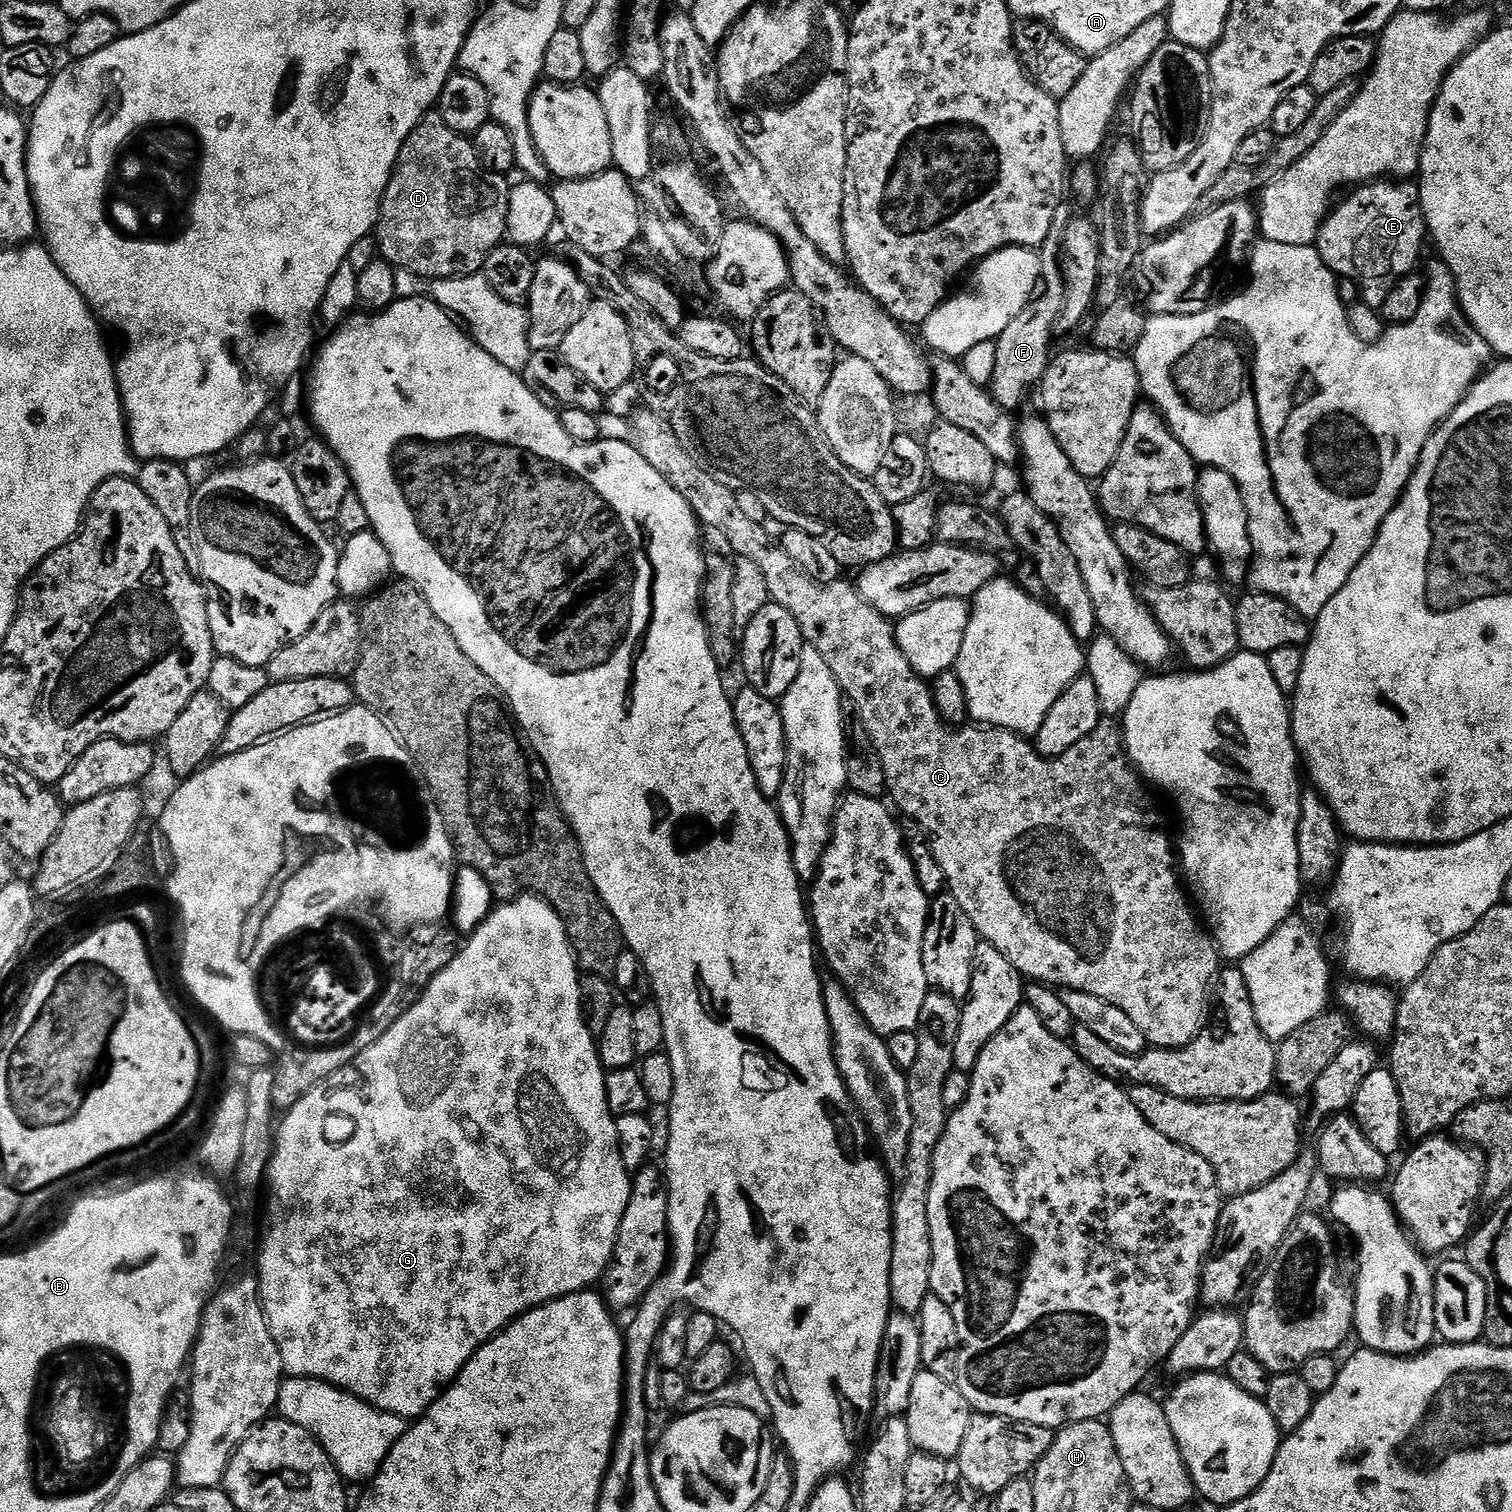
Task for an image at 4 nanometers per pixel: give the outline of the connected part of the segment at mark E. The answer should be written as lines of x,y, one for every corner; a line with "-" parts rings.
1381,178
1353,187
1348,194
1329,211
1314,247
1331,272
1337,277
1353,279
1360,287
1362,300
1380,310
1397,280
1417,271
1424,240
1426,244
1420,189
1412,182
1389,182

